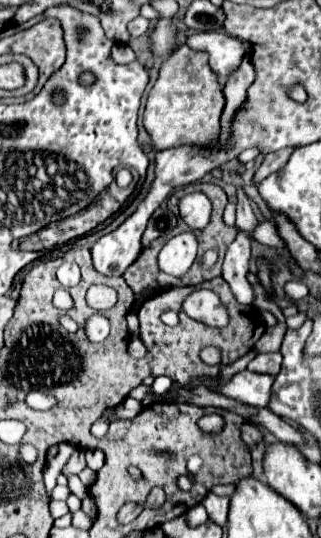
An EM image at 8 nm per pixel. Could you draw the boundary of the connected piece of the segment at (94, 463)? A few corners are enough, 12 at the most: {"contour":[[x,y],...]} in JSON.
{"contour":[[100,450],[86,451],[87,466],[98,471],[105,456]]}

